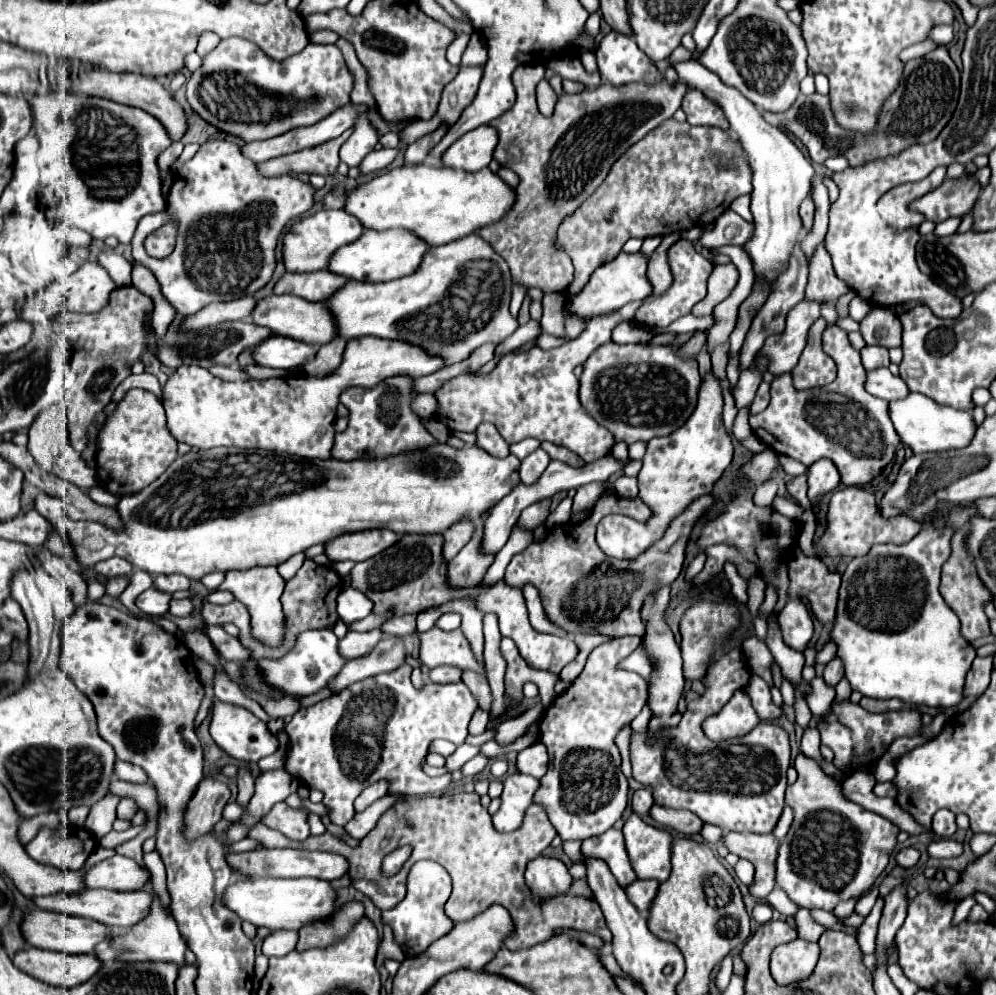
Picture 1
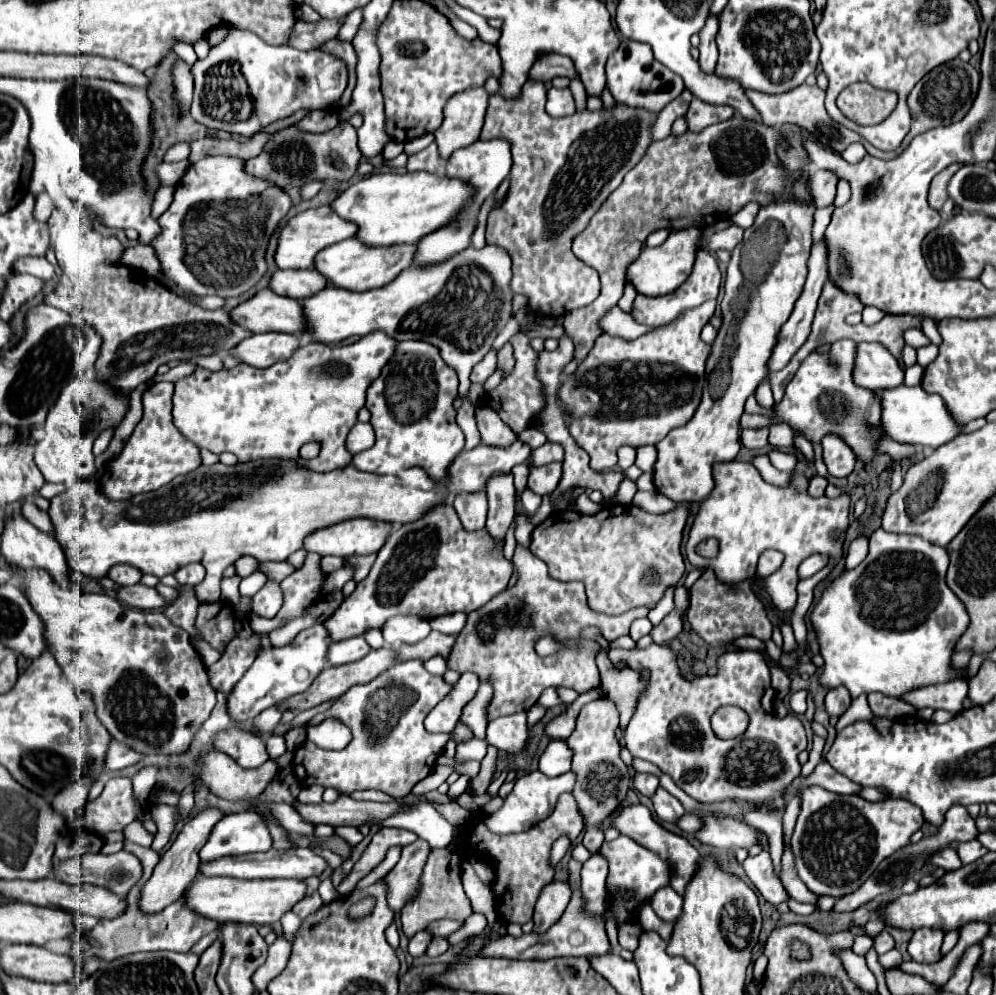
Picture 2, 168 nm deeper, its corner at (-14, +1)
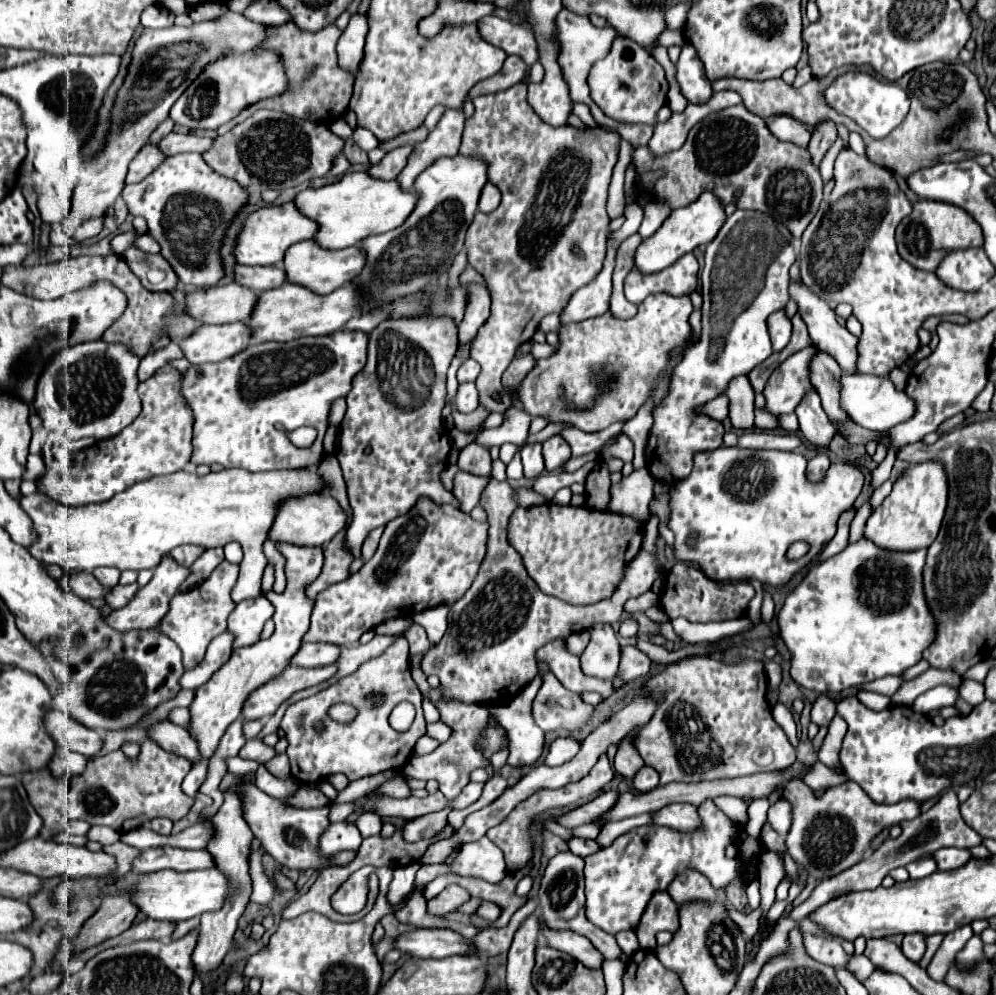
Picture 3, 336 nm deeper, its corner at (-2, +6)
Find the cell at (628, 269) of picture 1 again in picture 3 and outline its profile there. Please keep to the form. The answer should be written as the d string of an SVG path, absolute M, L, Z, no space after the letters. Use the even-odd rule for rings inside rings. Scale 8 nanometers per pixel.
M703 192L695 204L673 210L669 214L669 218L663 222L663 226L653 236L643 240L643 244L637 248L637 254L635 254L635 266L645 274L653 274L653 272L659 272L659 270L671 266L683 254L695 250L701 244L711 242L717 236L719 228L723 226L725 218L727 216L725 216L725 210L723 210L723 204L719 202L719 198L715 198L715 194L711 194L711 192Z

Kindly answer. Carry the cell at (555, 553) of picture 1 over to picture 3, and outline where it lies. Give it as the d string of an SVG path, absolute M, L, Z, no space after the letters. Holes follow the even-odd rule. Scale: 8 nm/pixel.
M543 504L517 508L507 526L509 544L521 554L537 586L569 604L595 604L609 598L623 578L627 562L641 550L641 524L631 516L597 508Z

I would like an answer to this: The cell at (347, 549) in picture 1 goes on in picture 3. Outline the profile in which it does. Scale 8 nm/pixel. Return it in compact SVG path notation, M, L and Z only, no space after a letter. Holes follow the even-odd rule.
M307 494L303 498L287 498L279 504L269 538L275 542L291 542L297 546L325 546L345 526L345 512L329 494Z

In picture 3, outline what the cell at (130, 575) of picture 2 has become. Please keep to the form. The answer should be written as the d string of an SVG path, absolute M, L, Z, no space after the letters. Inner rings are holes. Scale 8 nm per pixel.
M97 568L95 572L93 572L93 576L97 578L97 582L101 584L101 586L117 586L117 582L119 582L119 570L115 570L115 568Z

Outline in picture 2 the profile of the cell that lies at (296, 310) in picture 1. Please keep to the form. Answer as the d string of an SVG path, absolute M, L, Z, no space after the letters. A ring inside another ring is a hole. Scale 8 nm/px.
M261 289L255 297L241 303L231 311L235 323L247 327L253 333L281 331L291 335L303 335L307 331L301 301L275 295L271 289Z

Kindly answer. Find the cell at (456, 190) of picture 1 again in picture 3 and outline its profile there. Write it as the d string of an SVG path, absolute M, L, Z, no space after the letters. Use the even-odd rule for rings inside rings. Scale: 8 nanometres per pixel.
M347 172L333 184L299 192L293 202L295 206L299 206L299 212L317 222L319 230L315 232L313 240L325 250L339 250L357 246L367 236L383 234L401 226L413 212L417 194L403 192L395 180L383 182L371 178L365 172Z

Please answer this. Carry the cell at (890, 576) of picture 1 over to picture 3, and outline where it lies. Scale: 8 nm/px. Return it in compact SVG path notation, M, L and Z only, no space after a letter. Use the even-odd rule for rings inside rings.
M861 538L859 542L849 544L843 552L839 552L839 554L831 556L829 560L821 562L819 566L811 566L807 576L801 580L801 584L785 598L785 604L777 614L779 636L781 636L781 640L785 642L789 654L791 654L791 678L803 688L809 688L817 694L825 694L825 692L841 692L841 690L847 690L847 688L853 688L853 686L859 686L863 682L871 682L871 680L877 680L877 678L883 678L883 676L901 676L903 670L915 666L921 660L923 650L933 642L931 638L935 638L935 622L931 618L931 612L929 612L925 596L923 596L923 576L921 576L921 572L923 572L923 564L925 564L925 554L927 554L925 550L887 552L887 550L877 548L873 542ZM865 600L877 600L877 610L871 608Z

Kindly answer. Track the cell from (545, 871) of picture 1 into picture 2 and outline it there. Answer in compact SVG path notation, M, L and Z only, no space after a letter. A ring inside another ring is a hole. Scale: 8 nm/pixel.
M551 881L543 887L539 893L537 905L535 905L535 933L545 933L553 923L559 921L563 911L567 909L567 903L571 901L571 885L569 881Z

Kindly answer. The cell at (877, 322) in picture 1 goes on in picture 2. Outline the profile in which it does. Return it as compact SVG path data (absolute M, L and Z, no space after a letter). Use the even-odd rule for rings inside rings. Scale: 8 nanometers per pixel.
M907 329L905 333L903 333L903 339L905 339L905 343L907 345L911 345L911 347L915 347L915 349L919 349L919 347L923 347L923 345L929 345L929 339L923 335L923 331L921 329Z

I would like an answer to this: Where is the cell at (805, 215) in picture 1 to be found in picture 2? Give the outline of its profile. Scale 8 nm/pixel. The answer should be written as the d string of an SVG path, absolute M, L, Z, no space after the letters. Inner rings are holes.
M815 171L809 179L809 191L815 207L829 207L835 199L837 177L831 171Z

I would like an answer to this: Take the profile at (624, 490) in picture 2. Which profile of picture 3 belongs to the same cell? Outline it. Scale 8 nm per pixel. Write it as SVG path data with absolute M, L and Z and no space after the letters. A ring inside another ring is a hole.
M647 466L633 470L619 484L611 486L611 500L607 504L607 510L615 510L619 514L631 514L631 518L649 518L653 484L655 478L651 478Z

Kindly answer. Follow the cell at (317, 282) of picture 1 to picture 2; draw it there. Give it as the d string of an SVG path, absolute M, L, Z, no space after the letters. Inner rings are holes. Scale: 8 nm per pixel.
M279 269L271 277L271 289L275 293L293 297L299 301L303 301L311 295L317 295L319 291L323 291L323 287L329 287L329 283L315 269L307 269L307 271L291 271L291 269L281 271Z

